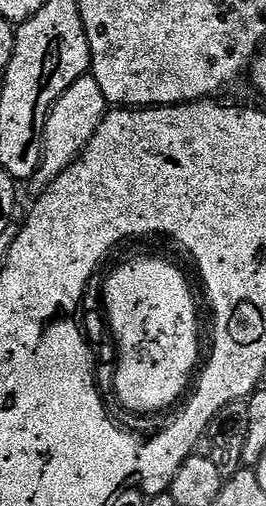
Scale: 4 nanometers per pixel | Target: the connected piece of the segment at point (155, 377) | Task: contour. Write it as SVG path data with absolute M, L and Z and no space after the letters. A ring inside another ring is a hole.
M142 256L139 260L130 260L120 265L107 278L102 288L102 300L106 303L106 320L110 323L110 332L118 343L114 392L119 402L130 412L162 412L174 403L177 405L187 395L192 377L199 367L198 304L194 301L194 292L185 274L170 260L161 260L158 256Z

